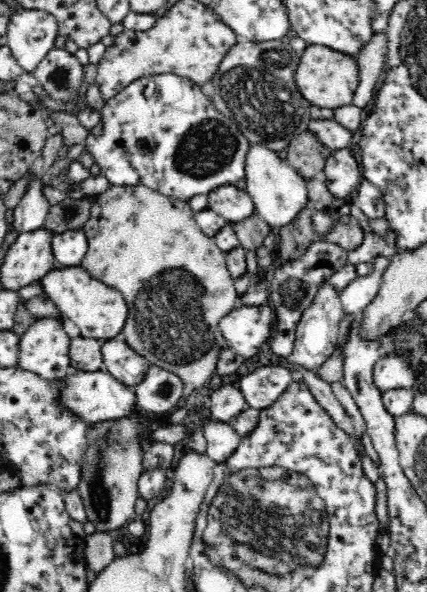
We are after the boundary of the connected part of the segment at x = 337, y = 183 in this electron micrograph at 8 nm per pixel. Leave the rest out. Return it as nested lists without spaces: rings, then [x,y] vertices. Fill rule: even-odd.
[[[350,146],[333,151],[326,159],[323,171],[326,175],[325,184],[334,198],[342,198],[356,191],[363,178],[361,165]]]

